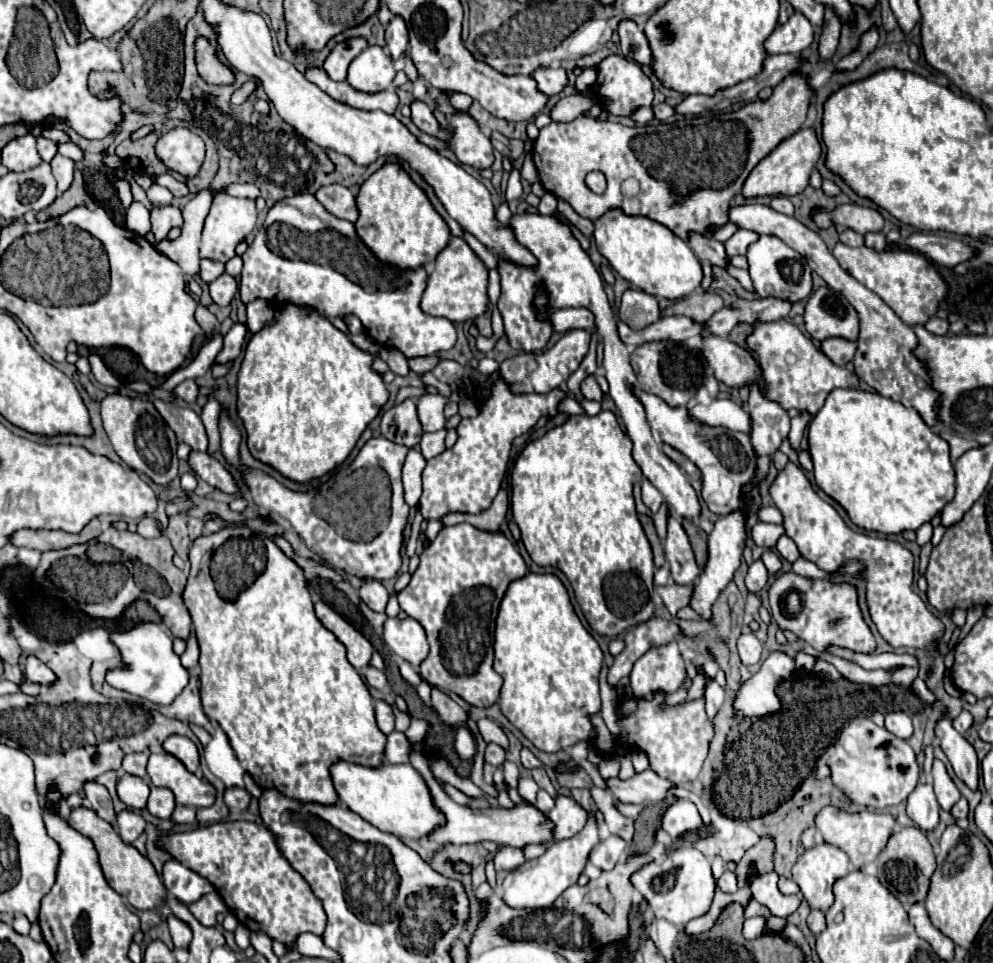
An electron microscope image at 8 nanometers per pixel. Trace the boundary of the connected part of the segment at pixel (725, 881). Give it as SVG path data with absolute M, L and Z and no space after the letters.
M724 871L722 877L718 879L718 889L724 891L724 893L736 893L736 891L738 891L738 879L736 879L736 873Z

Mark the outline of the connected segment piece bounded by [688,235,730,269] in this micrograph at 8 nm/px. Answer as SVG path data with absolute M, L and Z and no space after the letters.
M692 235L692 241L688 241L688 245L694 249L694 253L700 259L708 259L710 265L726 269L730 259L728 259L726 249L724 249L724 245L720 241L708 239L708 237L700 237L700 235Z

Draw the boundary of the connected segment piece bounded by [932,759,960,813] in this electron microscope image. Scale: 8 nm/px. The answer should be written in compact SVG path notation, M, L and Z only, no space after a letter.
M934 759L932 775L934 775L934 793L936 793L936 799L938 799L940 807L950 813L950 809L954 807L954 803L960 799L960 791L954 785L954 781L950 779L950 775L948 775L948 771L946 771L946 767L944 767L942 761Z

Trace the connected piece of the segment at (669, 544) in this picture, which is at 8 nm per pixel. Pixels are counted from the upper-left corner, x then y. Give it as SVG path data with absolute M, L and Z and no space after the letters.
M674 515L668 521L668 537L664 543L664 551L666 551L666 561L672 569L672 579L678 585L692 585L700 575L700 569L694 561L694 553L682 529L682 523L676 521Z

